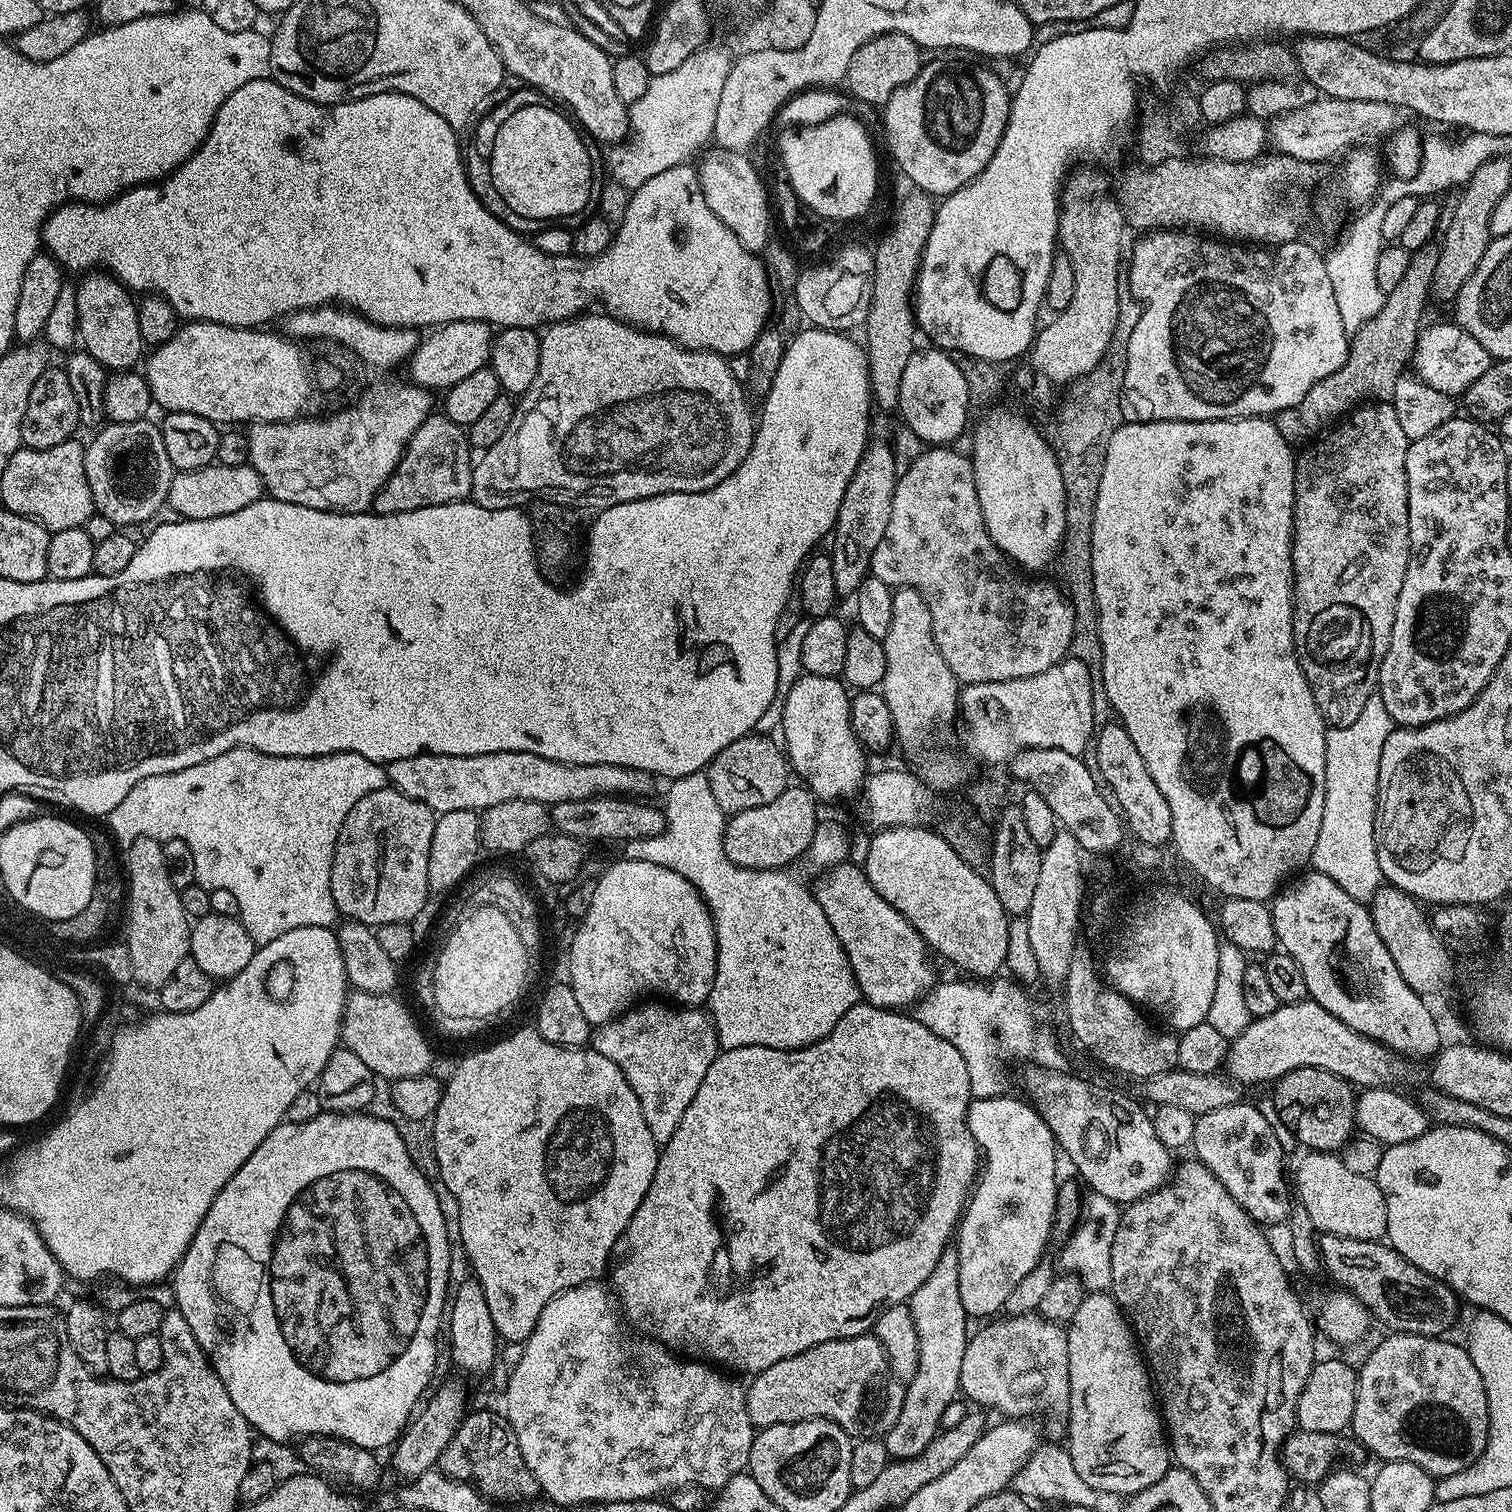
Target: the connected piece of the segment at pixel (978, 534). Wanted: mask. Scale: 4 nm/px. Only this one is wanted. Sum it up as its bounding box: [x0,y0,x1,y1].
[871,446,1076,684]

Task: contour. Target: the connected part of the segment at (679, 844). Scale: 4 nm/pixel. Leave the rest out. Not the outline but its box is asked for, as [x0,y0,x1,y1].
[623,771,862,1049]

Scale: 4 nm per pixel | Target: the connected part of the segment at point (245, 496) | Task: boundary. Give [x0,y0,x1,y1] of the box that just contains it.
[166,462,264,520]

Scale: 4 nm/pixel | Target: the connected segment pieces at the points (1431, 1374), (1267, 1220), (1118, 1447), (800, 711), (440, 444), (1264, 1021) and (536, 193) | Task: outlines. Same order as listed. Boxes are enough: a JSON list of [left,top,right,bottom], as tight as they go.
[[1350,1332,1488,1478],[1192,1102,1292,1226],[1066,1291,1170,1494],[779,674,866,800],[371,414,474,516],[1226,998,1409,1089],[490,106,594,222]]

